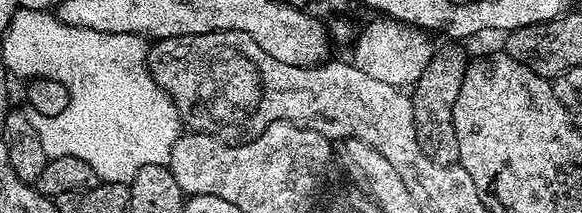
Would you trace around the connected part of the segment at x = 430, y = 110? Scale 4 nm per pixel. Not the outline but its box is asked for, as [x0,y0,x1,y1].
[410,48,463,165]

